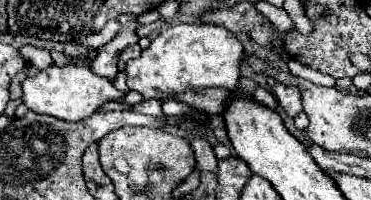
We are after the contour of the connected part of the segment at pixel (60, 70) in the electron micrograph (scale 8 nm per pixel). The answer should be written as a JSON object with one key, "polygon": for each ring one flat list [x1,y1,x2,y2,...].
{"polygon":[[68,65,68,67,48,67,40,71,36,77,26,79,22,83,24,95,22,101,28,105,30,111,46,113,56,119,64,121,82,121,88,115,92,115,96,109,100,109,108,101,118,101,126,95,126,91,120,91,114,87,114,83,106,77,98,77,92,73,88,65]]}

